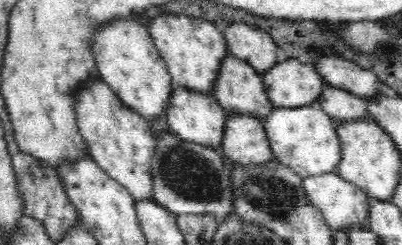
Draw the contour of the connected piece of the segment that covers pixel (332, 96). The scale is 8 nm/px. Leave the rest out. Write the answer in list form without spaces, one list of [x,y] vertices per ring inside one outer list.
[[[326,85],[319,100],[321,108],[337,122],[369,119],[369,100],[337,87]]]

